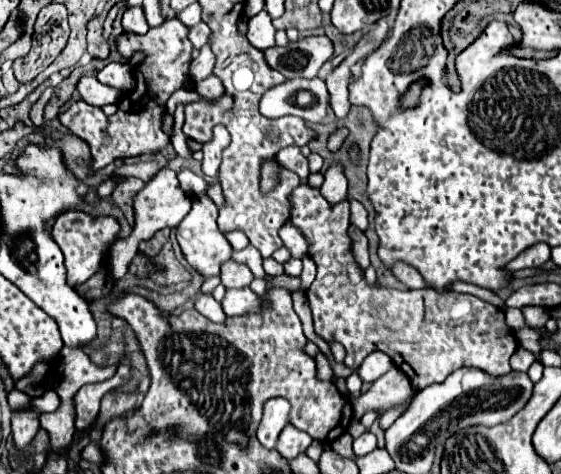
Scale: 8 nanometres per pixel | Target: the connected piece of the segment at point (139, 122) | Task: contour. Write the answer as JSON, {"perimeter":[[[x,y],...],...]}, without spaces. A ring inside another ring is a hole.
{"perimeter":[[[164,20],[162,26],[150,28],[144,36],[136,34],[122,34],[118,38],[118,50],[124,58],[132,58],[136,50],[146,52],[146,60],[136,68],[136,86],[134,90],[126,92],[120,98],[118,112],[114,116],[104,116],[102,108],[88,106],[86,102],[72,102],[72,106],[62,112],[58,118],[62,126],[66,126],[72,134],[82,138],[90,146],[92,156],[92,170],[106,168],[118,158],[138,156],[138,154],[156,154],[160,152],[170,138],[162,132],[162,118],[166,112],[166,100],[170,94],[178,88],[184,88],[184,84],[190,82],[188,66],[190,66],[190,54],[192,44],[188,40],[188,28],[178,20]]]}

